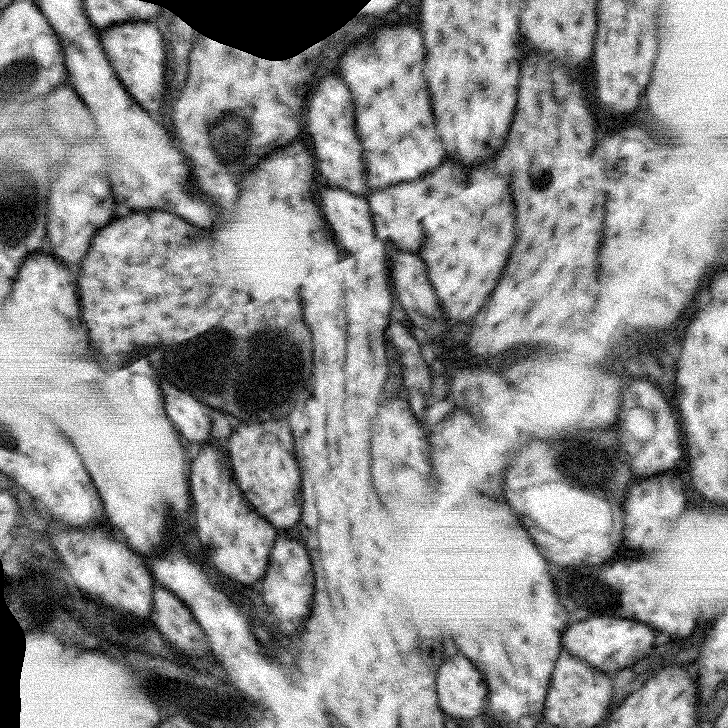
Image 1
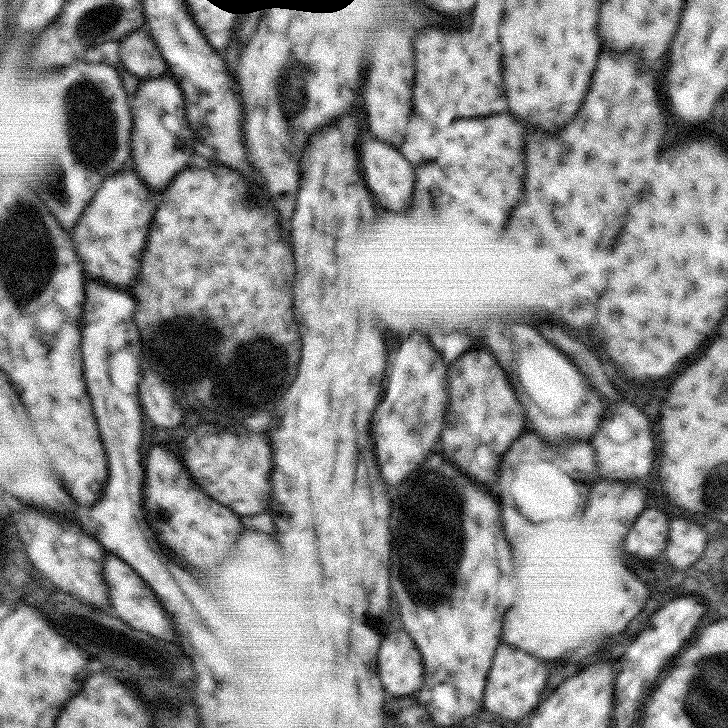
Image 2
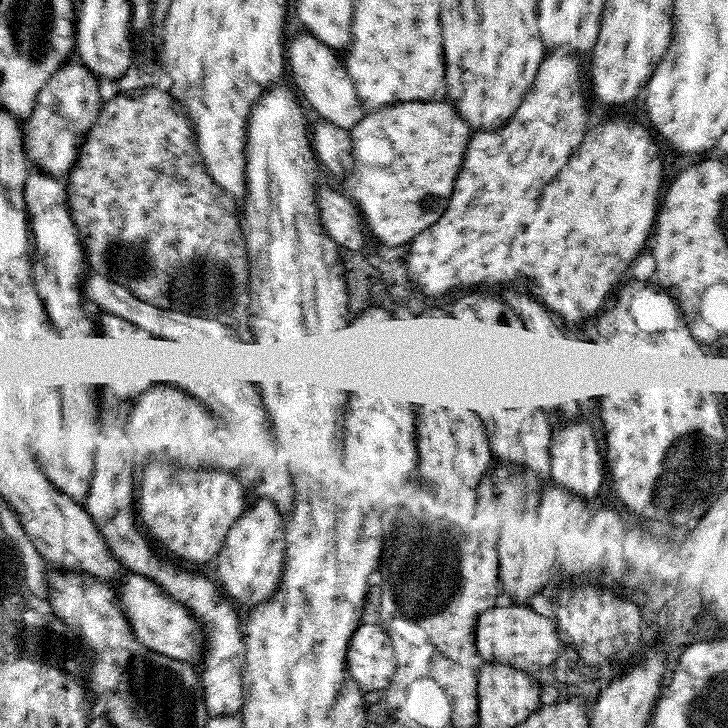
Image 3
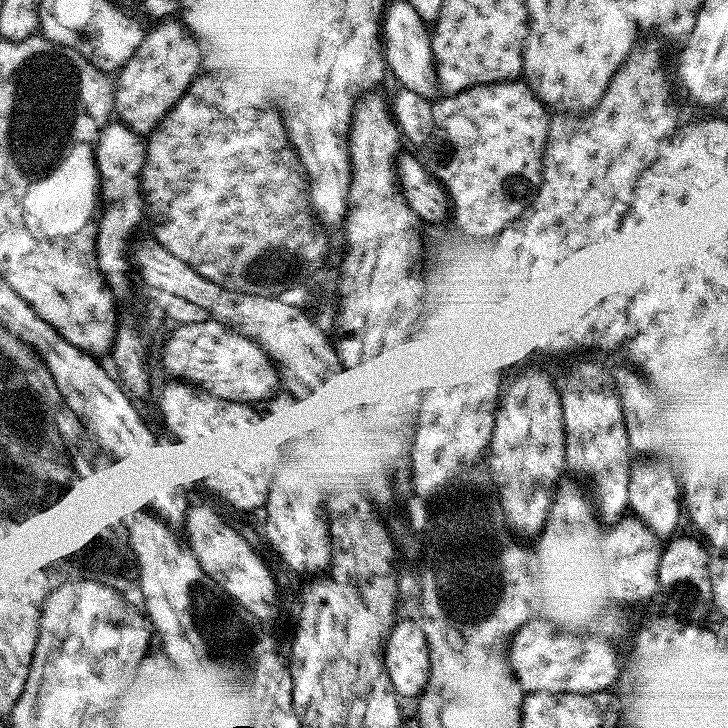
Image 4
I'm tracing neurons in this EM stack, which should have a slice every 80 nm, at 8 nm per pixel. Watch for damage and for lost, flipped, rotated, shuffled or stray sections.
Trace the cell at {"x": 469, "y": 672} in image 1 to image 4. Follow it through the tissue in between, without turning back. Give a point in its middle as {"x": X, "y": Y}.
{"x": 407, "y": 658}

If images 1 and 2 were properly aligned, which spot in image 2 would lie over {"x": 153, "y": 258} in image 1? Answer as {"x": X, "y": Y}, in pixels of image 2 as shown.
{"x": 225, "y": 212}

